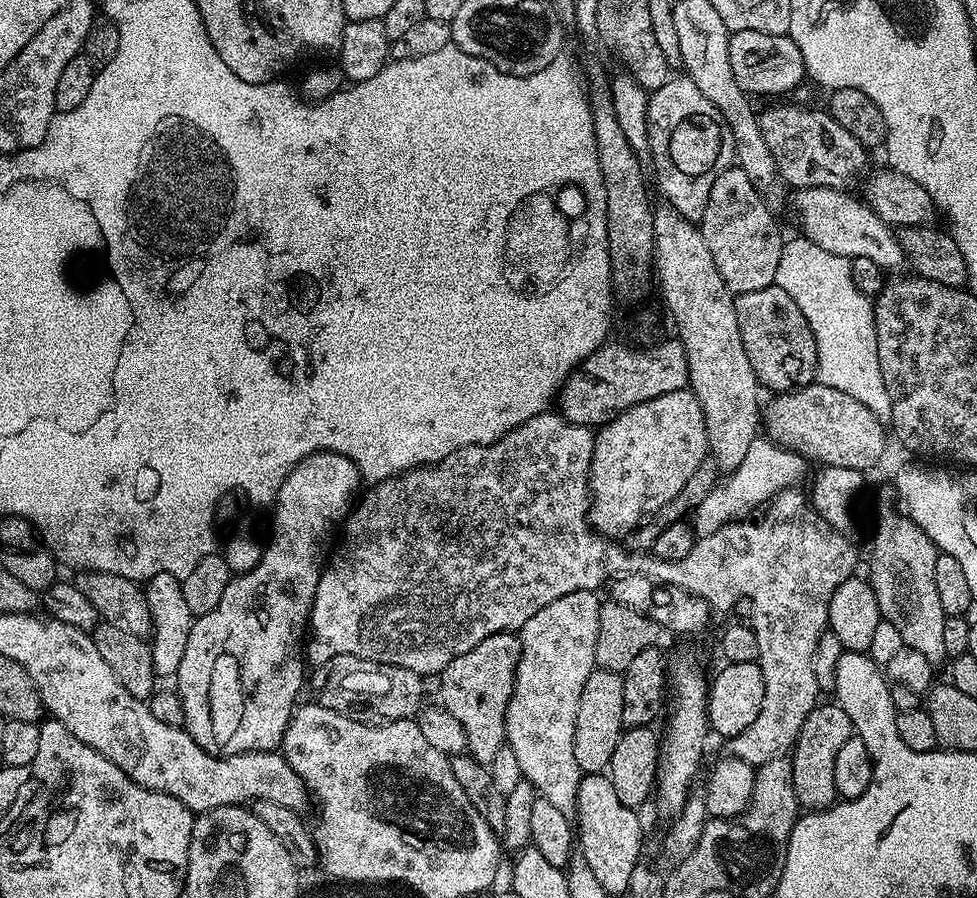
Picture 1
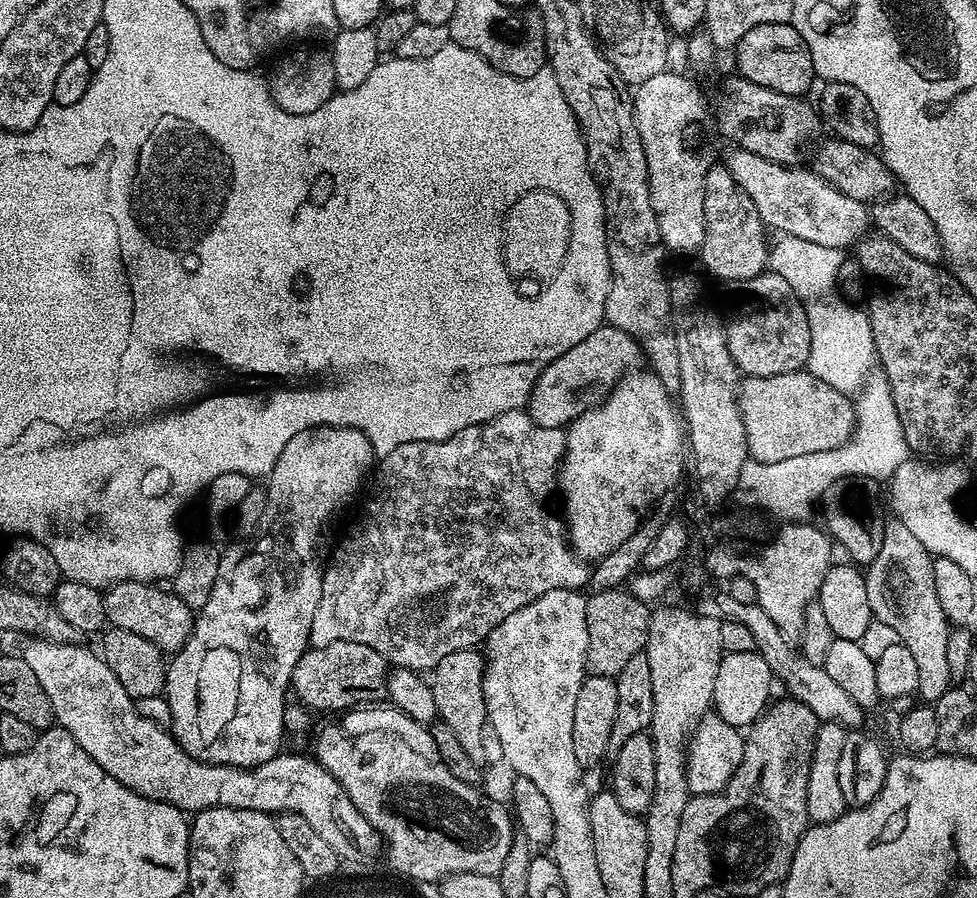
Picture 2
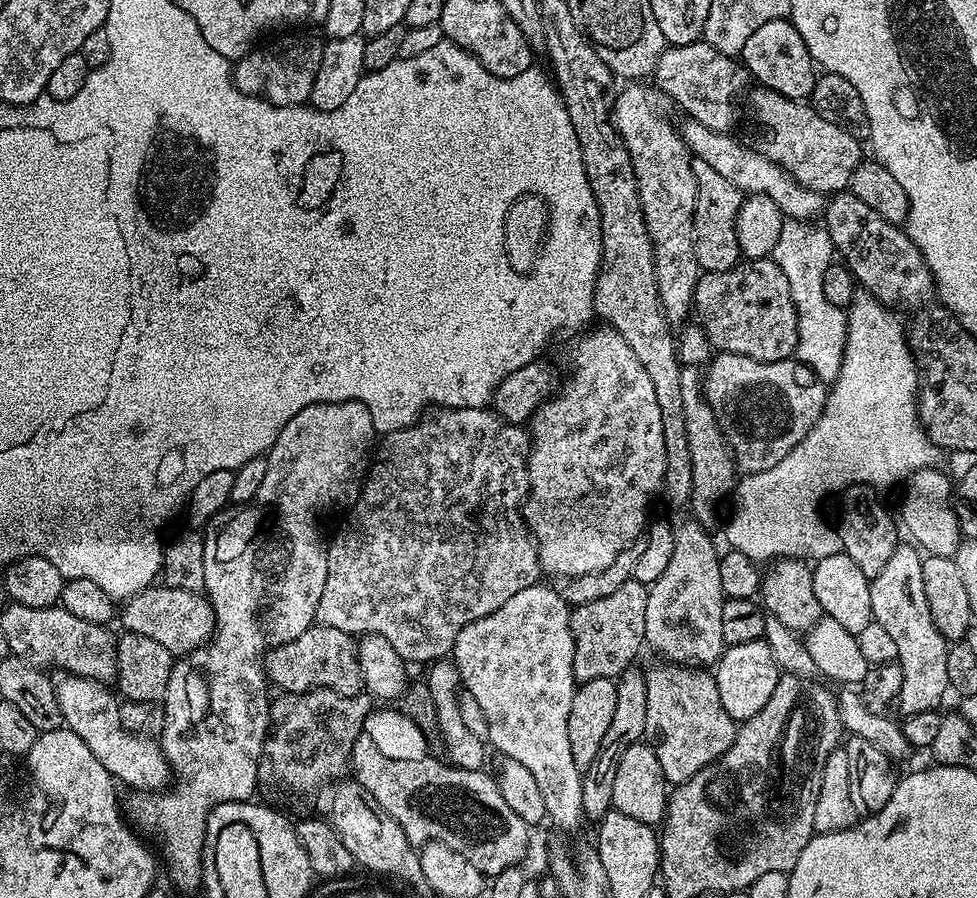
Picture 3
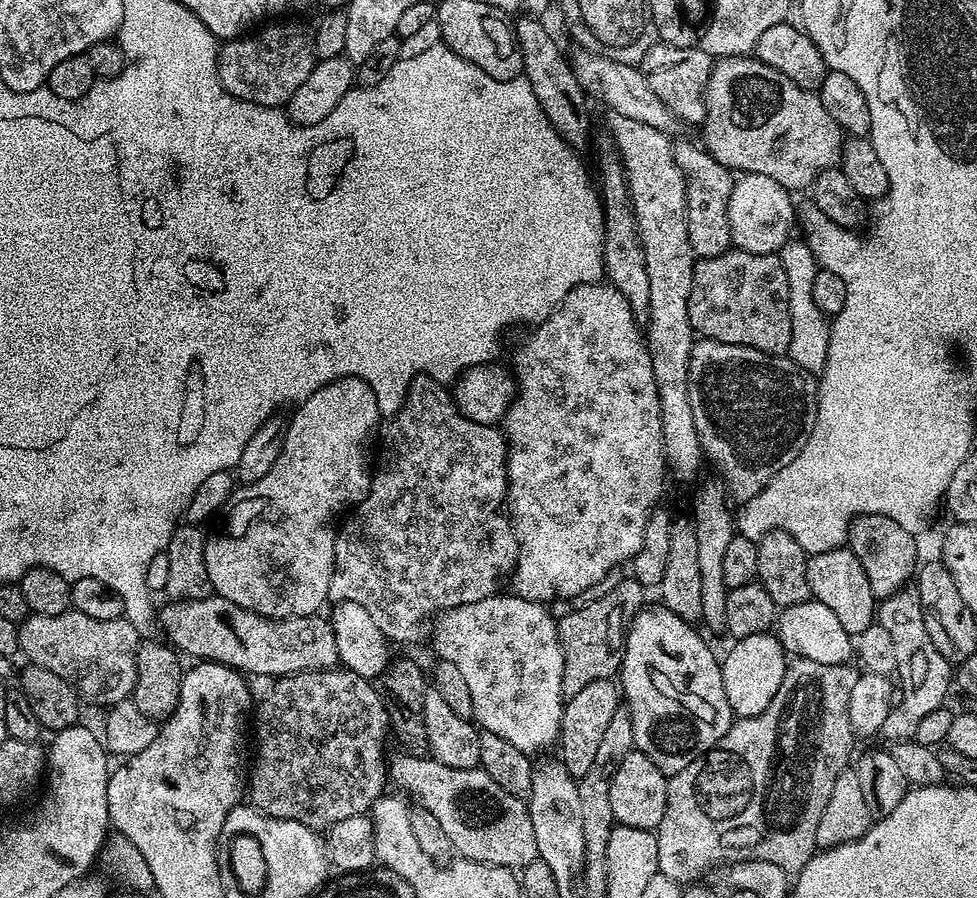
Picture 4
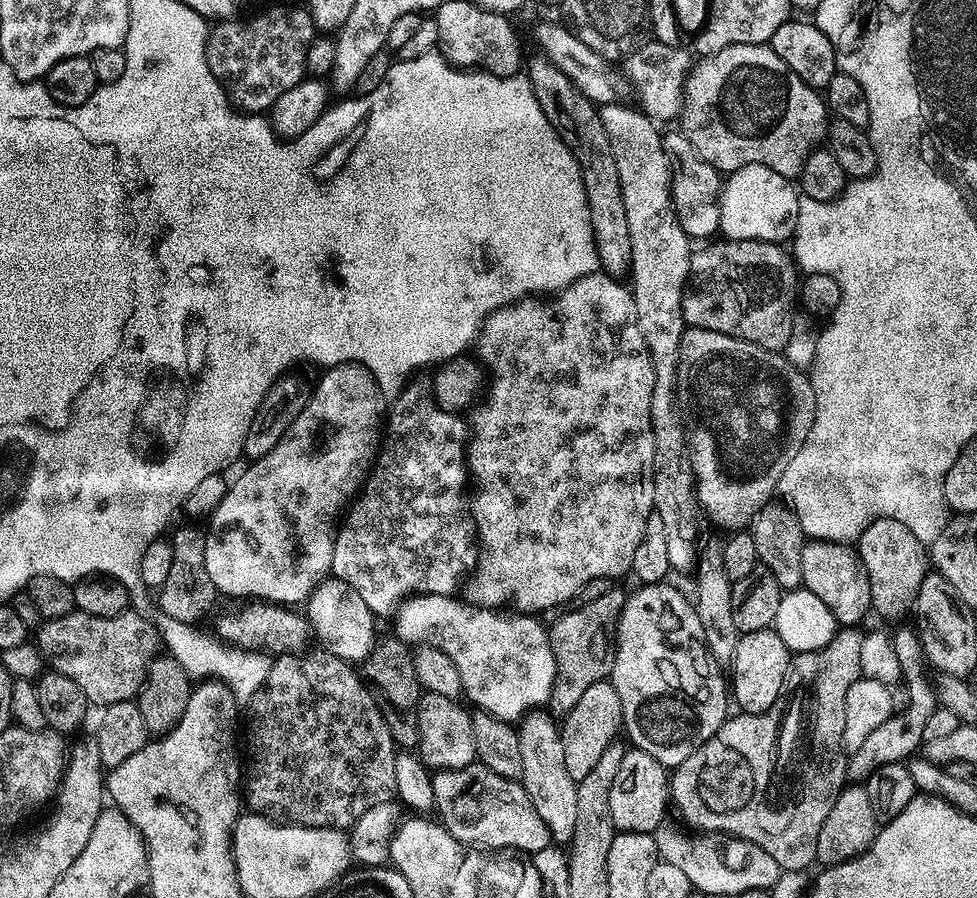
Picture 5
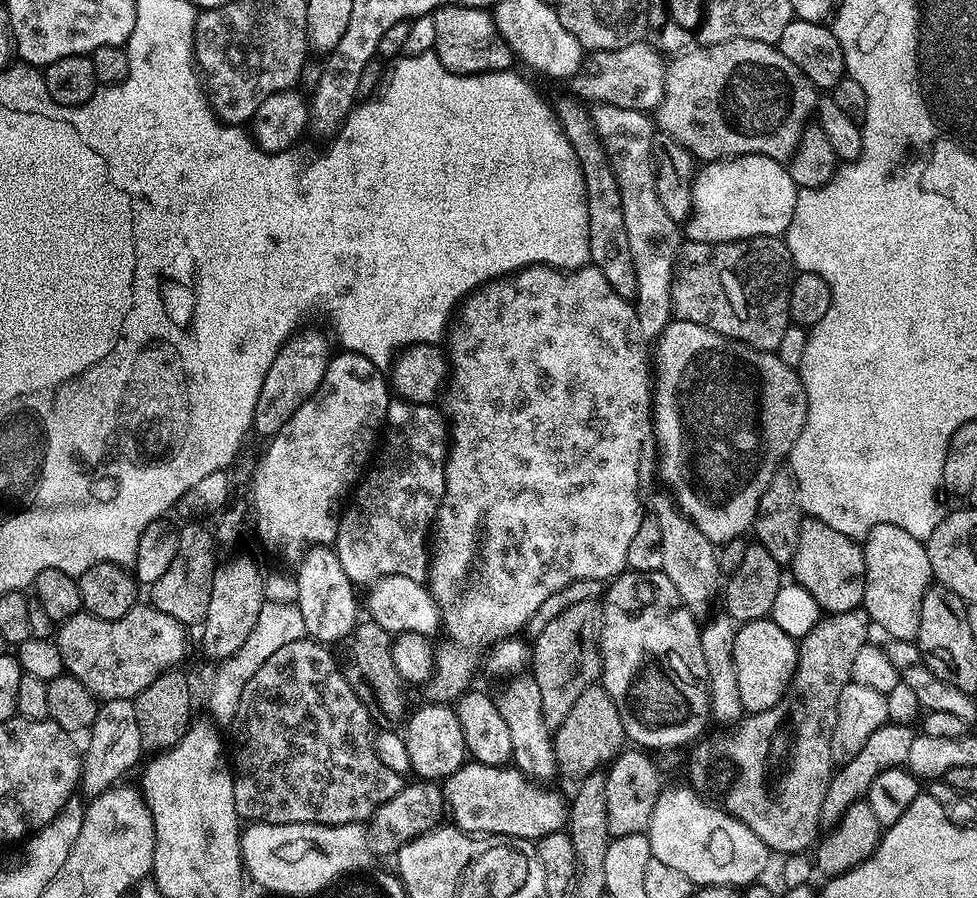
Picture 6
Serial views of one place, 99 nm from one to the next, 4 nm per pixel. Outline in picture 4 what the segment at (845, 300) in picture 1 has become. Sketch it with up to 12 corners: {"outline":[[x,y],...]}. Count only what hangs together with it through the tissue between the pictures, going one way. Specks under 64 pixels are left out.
{"outline":[[802,240],[778,253],[787,276],[787,355],[824,370],[831,323],[814,303],[819,264]]}

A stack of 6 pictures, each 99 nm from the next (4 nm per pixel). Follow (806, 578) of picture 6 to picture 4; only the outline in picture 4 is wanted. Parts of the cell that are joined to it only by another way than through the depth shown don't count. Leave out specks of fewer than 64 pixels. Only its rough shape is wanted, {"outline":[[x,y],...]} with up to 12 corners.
{"outline":[[851,548],[811,557],[811,599],[858,637],[877,598]]}

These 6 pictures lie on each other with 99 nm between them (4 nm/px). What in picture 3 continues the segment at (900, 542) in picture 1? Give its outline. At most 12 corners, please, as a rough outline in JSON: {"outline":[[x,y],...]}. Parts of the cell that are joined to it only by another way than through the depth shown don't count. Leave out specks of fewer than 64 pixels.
{"outline":[[897,547],[871,577],[873,621],[898,646],[901,717],[950,691],[921,553]]}

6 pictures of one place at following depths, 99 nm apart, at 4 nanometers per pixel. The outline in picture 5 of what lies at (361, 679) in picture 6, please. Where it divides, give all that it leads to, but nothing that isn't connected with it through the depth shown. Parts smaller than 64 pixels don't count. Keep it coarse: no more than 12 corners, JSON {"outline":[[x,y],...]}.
{"outline":[[377,639],[362,661],[395,747],[415,749],[422,689],[409,645]]}

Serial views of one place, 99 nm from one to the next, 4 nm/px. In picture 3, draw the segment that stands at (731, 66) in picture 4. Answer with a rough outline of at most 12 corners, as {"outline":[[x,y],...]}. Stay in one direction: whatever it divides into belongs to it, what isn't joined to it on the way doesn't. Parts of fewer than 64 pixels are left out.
{"outline":[[751,92],[757,152],[811,192],[851,185],[861,141],[811,103]]}

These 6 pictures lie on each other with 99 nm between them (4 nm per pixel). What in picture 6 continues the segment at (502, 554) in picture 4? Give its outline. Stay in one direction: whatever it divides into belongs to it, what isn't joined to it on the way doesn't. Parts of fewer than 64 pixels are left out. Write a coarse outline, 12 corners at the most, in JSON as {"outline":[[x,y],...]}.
{"outline":[[393,399],[334,541],[352,583],[423,581],[444,496],[439,407]]}

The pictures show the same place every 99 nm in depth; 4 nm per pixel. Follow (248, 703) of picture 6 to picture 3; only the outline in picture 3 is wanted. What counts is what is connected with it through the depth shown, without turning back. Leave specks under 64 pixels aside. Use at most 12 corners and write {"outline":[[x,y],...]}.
{"outline":[[329,688],[270,704],[266,768],[288,792],[339,781],[374,704]]}

